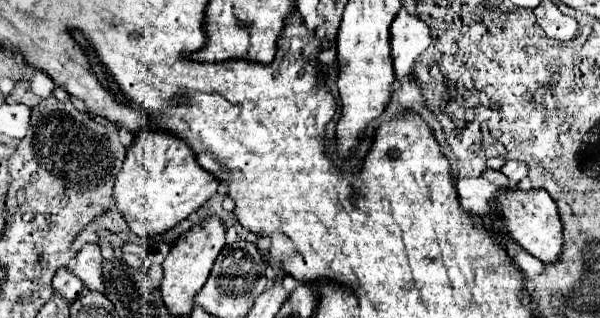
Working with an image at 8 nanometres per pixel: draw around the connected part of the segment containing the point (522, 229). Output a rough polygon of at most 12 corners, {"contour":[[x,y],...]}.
{"contour":[[500,189],[492,213],[544,263],[560,257],[562,223],[546,189]]}

